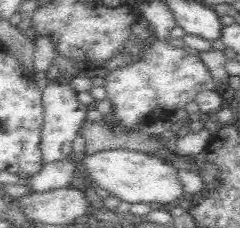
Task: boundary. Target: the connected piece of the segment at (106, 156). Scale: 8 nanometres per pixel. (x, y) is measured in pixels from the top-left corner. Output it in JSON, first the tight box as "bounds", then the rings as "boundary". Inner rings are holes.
{"bounds":[83,150,185,208],"boundary":[[[103,150],[97,154],[87,155],[83,164],[88,171],[89,181],[96,182],[111,195],[118,196],[121,201],[131,204],[143,202],[168,208],[185,192],[185,184],[179,170],[167,161],[149,154],[130,150]]]}

